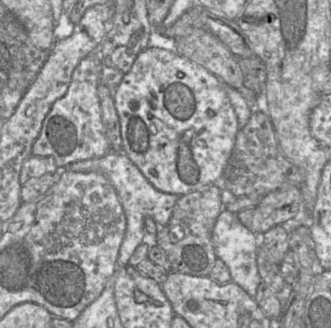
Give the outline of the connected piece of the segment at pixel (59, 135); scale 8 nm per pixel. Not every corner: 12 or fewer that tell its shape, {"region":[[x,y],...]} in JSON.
{"region":[[99,49],[72,73],[32,155],[59,169],[111,151]]}

